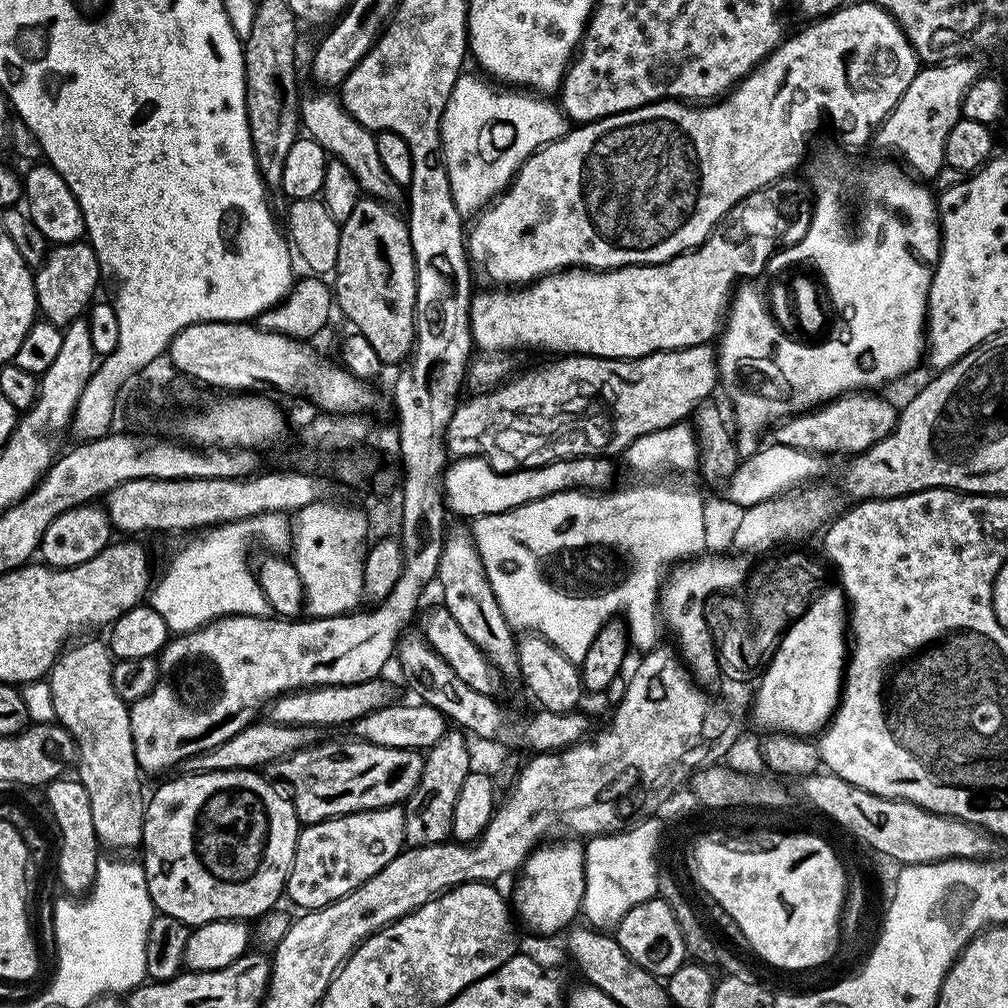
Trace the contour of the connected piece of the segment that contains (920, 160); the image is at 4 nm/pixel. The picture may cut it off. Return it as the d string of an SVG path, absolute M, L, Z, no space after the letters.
M957 58L921 67L916 73L914 82L906 86L890 115L876 129L874 144L876 140L878 147L885 148L888 152L897 152L901 156L899 159L917 177L928 178L924 176L936 176L940 171L945 171L946 138L950 138L954 122L961 120L960 111L966 92L982 72L976 62L972 58Z

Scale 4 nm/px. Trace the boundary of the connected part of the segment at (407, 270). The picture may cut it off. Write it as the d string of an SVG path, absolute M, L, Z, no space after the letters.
M361 198L354 206L350 218L340 224L338 238L338 262L334 269L334 304L353 324L355 331L374 346L381 361L403 361L413 350L415 339L416 266L414 250L411 249L408 222L396 213L393 205L375 198Z

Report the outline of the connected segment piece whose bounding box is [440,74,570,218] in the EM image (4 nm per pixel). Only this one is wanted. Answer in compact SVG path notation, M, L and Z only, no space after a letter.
M461 74L457 78L440 123L450 190L464 218L479 216L539 148L562 139L570 130L568 117L548 101L551 99L536 94L523 96L520 90L499 92L495 83L480 76Z

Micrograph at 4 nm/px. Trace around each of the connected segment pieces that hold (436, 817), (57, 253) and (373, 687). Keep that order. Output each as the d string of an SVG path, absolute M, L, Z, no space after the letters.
M449 730L424 756L422 778L415 790L408 795L402 807L404 809L404 842L409 848L425 848L443 844L452 835L454 806L458 803L458 794L462 791L462 782L474 770L472 752L468 749L465 733Z
M87 242L74 244L57 244L45 256L43 264L35 269L34 279L36 282L36 307L43 319L49 320L51 324L66 326L70 321L76 320L85 315L86 309L93 303L92 295L96 287L101 287L102 277L96 251Z
M377 678L374 680L367 680L366 682L362 682L361 684L326 684L323 688L310 688L307 690L293 690L285 695L276 697L275 700L272 701L270 705L270 713L272 712L272 716L270 716L271 723L274 724L304 724L307 728L315 728L317 730L323 730L327 724L348 724L348 726L355 725L356 721L361 720L366 714L370 714L374 710L378 710L379 708L385 707L386 699L384 700L384 695L387 694L388 688L382 682L383 679Z

